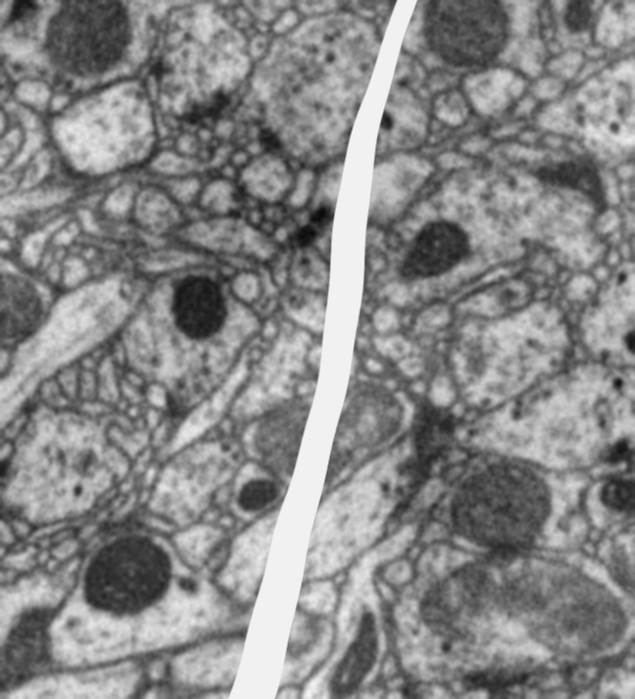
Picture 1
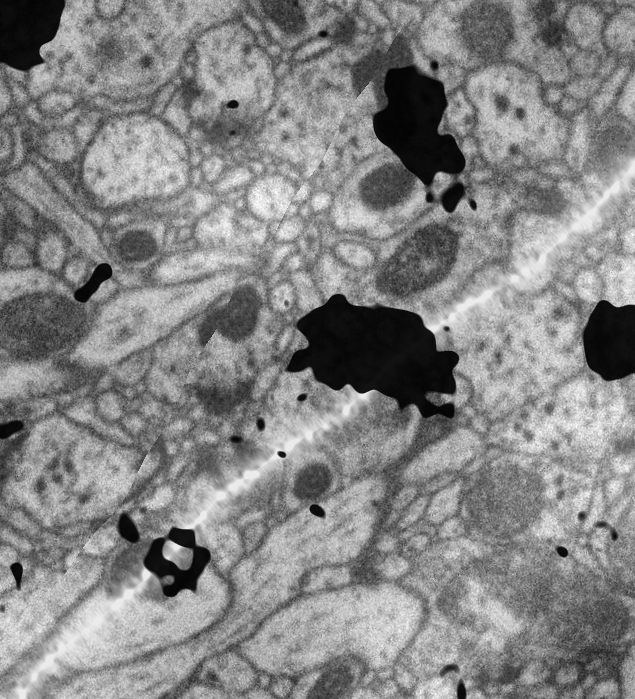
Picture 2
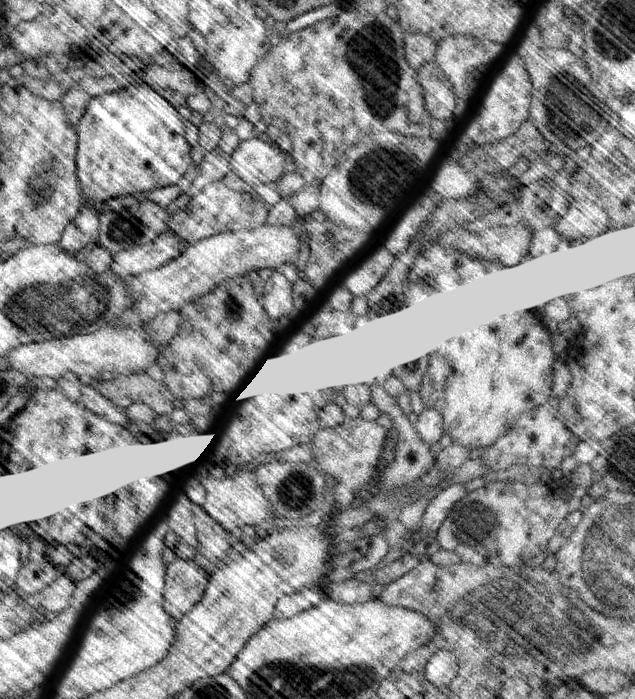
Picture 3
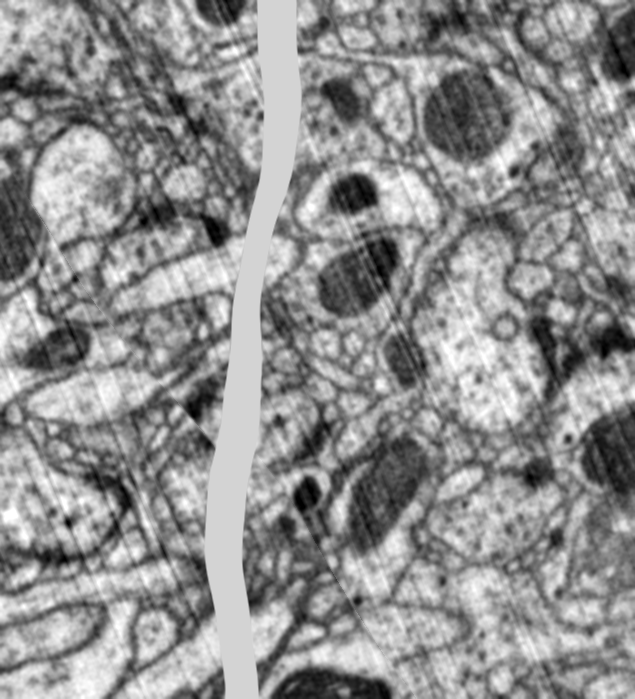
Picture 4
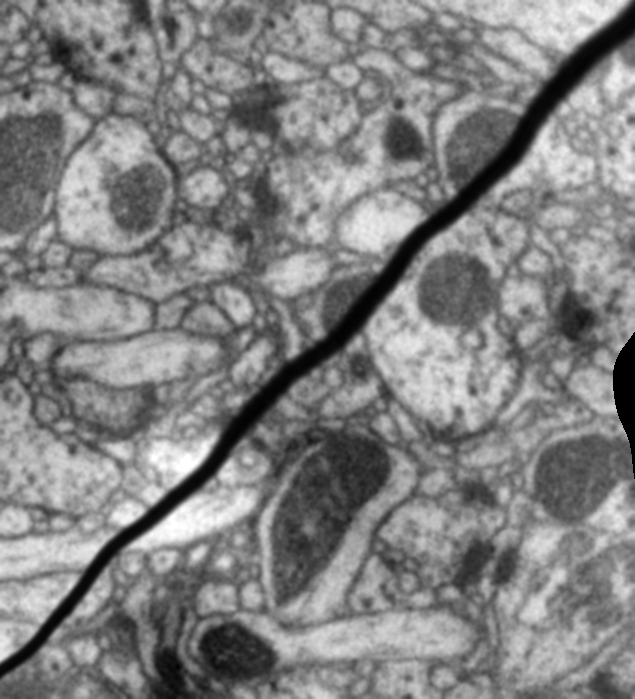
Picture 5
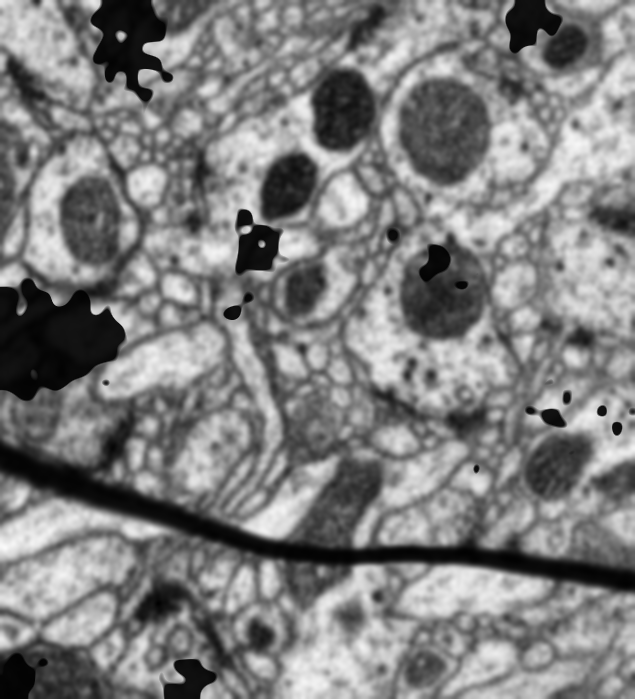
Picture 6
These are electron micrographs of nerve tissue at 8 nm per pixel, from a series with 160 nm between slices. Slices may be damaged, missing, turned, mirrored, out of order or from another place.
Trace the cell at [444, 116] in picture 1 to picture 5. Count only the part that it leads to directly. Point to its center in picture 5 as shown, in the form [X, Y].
[303, 192]

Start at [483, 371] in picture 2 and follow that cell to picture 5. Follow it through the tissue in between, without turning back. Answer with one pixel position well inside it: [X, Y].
[449, 283]

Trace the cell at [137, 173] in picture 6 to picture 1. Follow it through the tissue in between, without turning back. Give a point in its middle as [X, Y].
[265, 179]

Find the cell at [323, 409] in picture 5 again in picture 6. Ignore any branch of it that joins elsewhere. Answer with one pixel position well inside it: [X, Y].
[364, 412]

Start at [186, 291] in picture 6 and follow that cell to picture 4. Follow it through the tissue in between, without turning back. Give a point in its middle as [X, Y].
[220, 309]

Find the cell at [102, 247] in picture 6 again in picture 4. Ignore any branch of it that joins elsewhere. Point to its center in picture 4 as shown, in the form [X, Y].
[79, 190]

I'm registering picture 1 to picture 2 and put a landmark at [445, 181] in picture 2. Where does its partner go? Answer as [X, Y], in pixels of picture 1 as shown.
[440, 179]

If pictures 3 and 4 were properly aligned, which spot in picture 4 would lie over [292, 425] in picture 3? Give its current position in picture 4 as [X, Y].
[296, 433]

